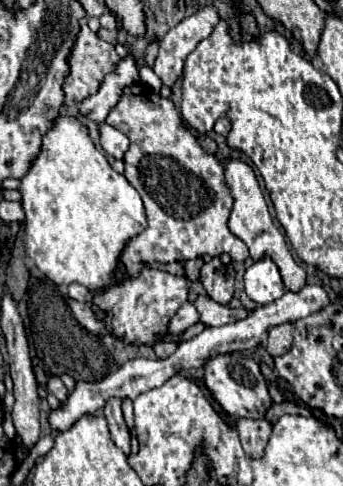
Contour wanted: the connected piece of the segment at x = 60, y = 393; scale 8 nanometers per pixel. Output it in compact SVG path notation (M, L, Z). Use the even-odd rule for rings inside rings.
M51 377L49 379L49 383L47 383L47 401L49 401L49 407L51 409L55 409L55 407L59 407L59 403L65 403L67 401L67 395L69 395L69 391L67 391L67 387L63 385L63 381L59 379L59 377Z

